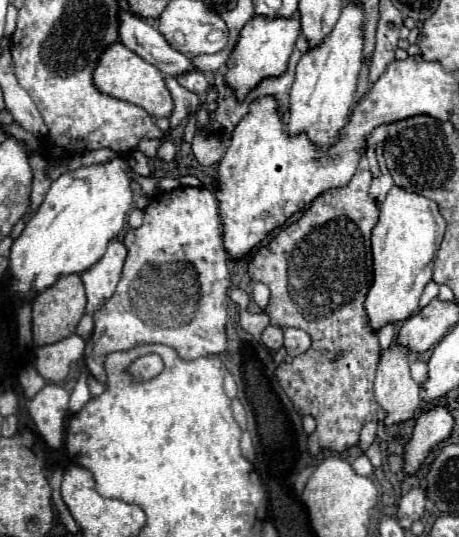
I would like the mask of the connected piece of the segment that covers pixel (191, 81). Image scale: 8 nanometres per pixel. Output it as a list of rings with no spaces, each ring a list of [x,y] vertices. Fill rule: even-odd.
[[[200,71],[180,73],[180,75],[176,77],[176,81],[178,81],[182,87],[186,87],[188,91],[192,91],[192,93],[196,93],[196,95],[200,95],[200,97],[204,97],[206,91],[208,91],[208,87],[210,87],[206,75],[200,73]]]

